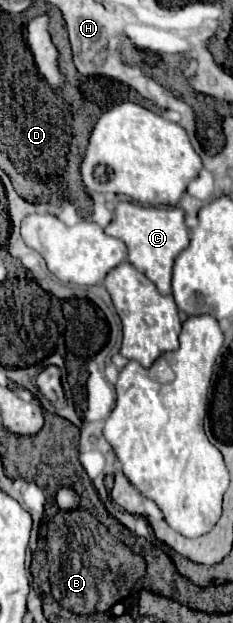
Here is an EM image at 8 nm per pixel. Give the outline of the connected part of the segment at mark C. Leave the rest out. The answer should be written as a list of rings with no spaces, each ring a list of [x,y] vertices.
[[[118,202],[112,222],[104,228],[108,236],[122,240],[128,248],[128,262],[144,272],[160,294],[170,294],[172,264],[178,252],[188,244],[188,228],[184,226],[184,210],[178,206],[144,206],[136,202]]]

